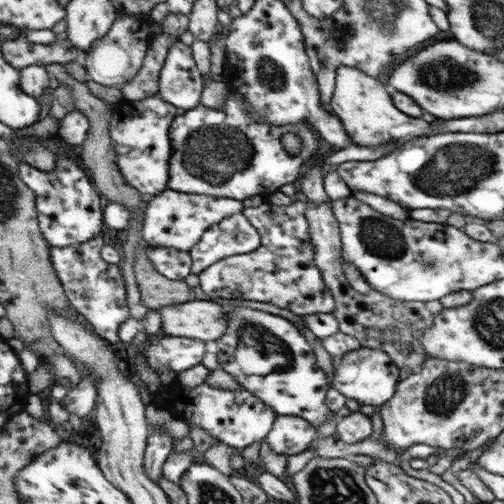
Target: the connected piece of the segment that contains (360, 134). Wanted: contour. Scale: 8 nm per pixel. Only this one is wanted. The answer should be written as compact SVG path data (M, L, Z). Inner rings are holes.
M339 66L335 76L335 89L331 98L330 108L341 120L351 142L358 146L378 148L396 140L402 140L406 136L430 136L432 124L424 122L422 118L410 118L396 110L396 106L390 102L390 96L380 84L380 80L364 74L357 68Z

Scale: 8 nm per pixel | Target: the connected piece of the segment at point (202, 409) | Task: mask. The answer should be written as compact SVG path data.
M178 383L163 385L162 398L168 396L168 411L173 416L185 412L190 424L202 427L219 443L227 444L234 448L244 449L250 444L261 442L270 433L276 416L272 409L262 402L261 398L254 396L248 390L230 391L229 389L216 389L203 383L196 388L178 386Z

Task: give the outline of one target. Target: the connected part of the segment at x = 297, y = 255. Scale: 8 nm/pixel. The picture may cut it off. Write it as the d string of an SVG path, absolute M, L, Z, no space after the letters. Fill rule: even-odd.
M297 197L292 205L278 206L263 202L258 207L246 207L242 214L256 228L261 243L249 253L221 258L199 275L199 285L210 298L242 298L256 302L271 302L294 314L332 313L335 300L328 290L321 270L314 262L314 245L310 225L305 215L306 200Z

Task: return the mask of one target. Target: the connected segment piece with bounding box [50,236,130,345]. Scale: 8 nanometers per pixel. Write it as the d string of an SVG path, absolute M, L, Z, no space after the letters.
M95 236L74 246L58 248L50 245L51 256L57 275L61 279L69 304L76 308L78 314L86 318L86 322L94 328L94 332L112 344L120 342L119 331L126 319L130 318L128 306L126 306L126 288L124 278L118 270L118 266L108 264L100 258L100 250L104 246L102 236Z

